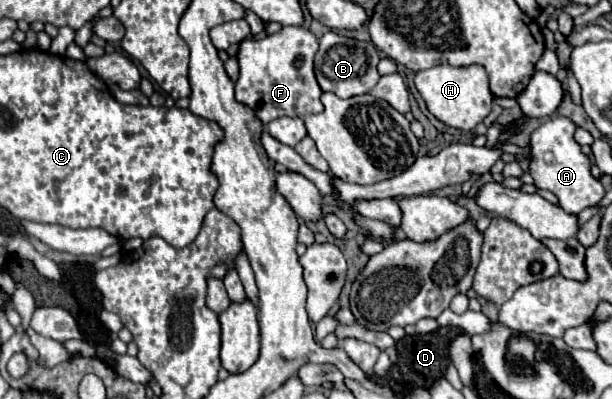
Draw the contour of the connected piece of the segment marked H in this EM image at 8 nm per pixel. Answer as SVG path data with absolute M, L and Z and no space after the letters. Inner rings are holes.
M438 64L434 68L416 72L414 84L418 92L422 94L428 110L442 120L448 126L460 128L460 130L472 130L476 124L480 124L492 110L492 92L488 88L488 74L484 66L470 64L470 66L450 66L450 64Z

